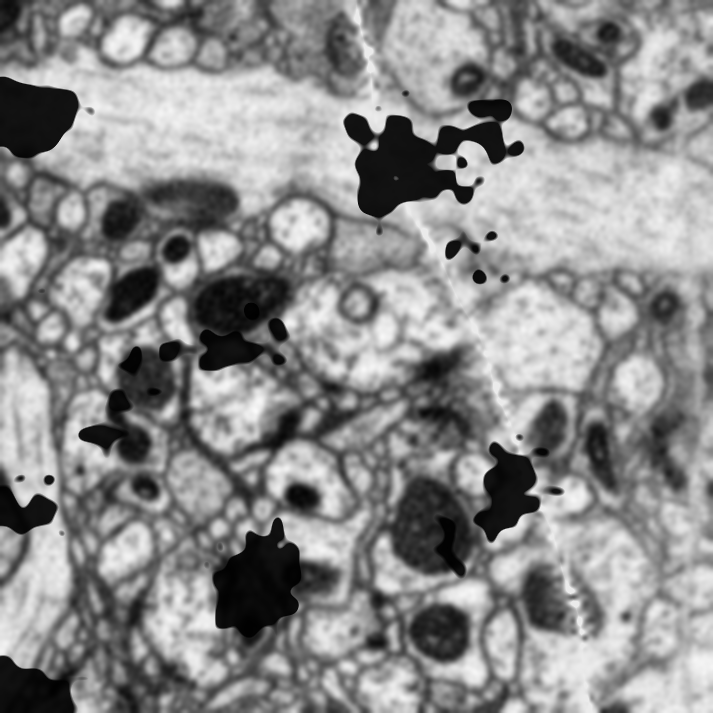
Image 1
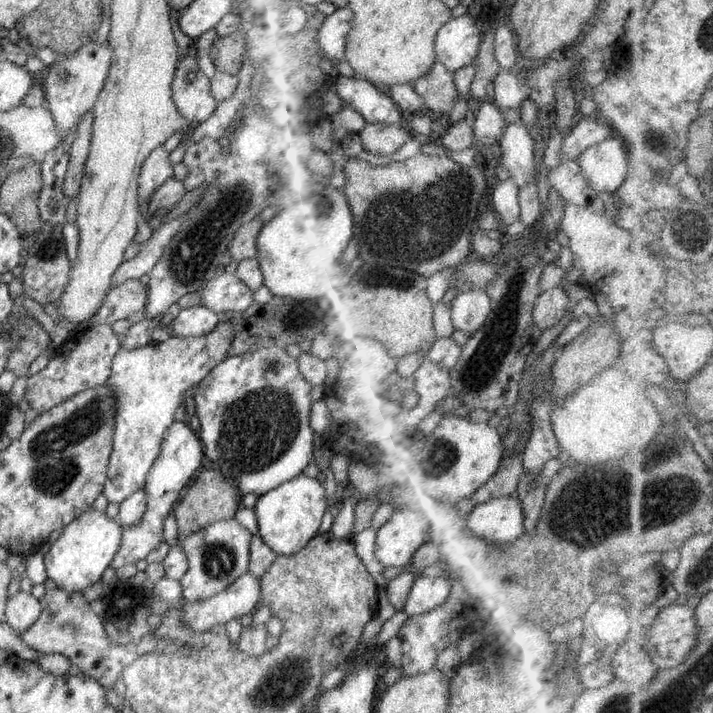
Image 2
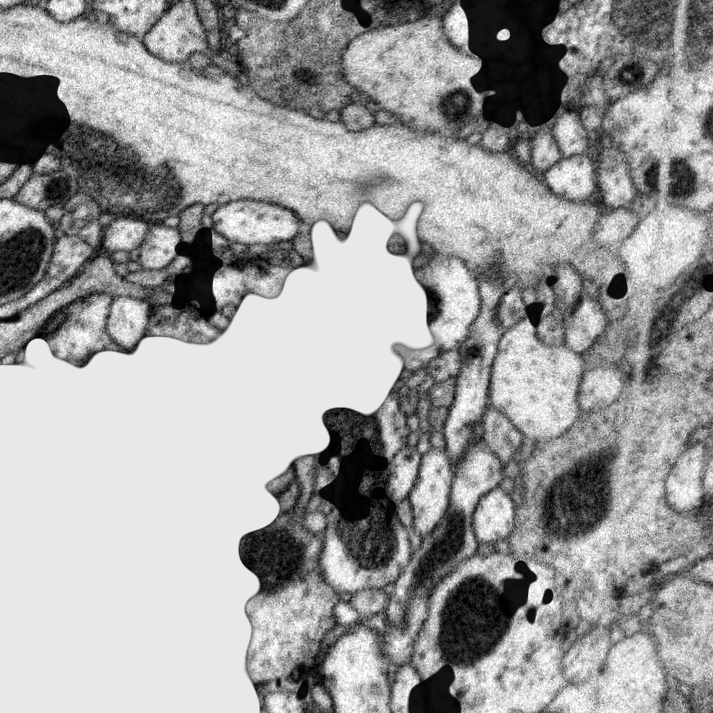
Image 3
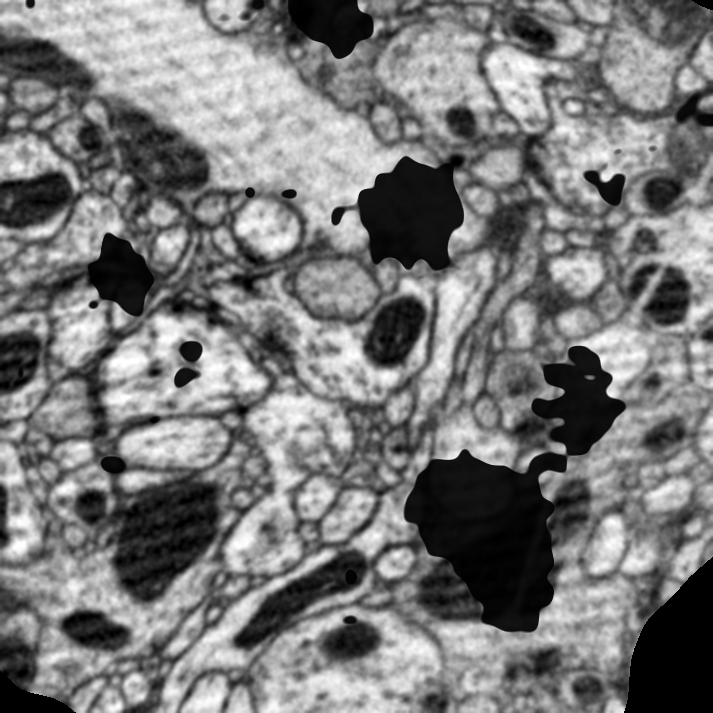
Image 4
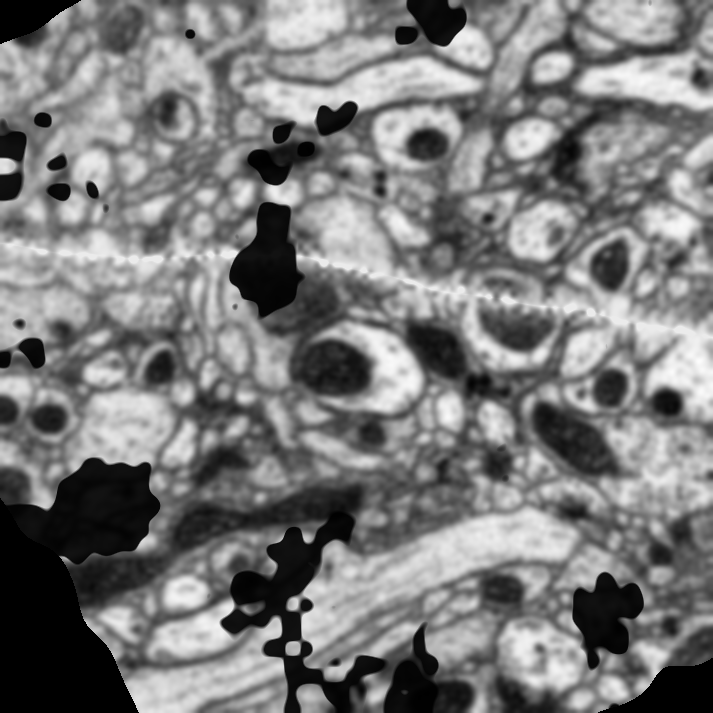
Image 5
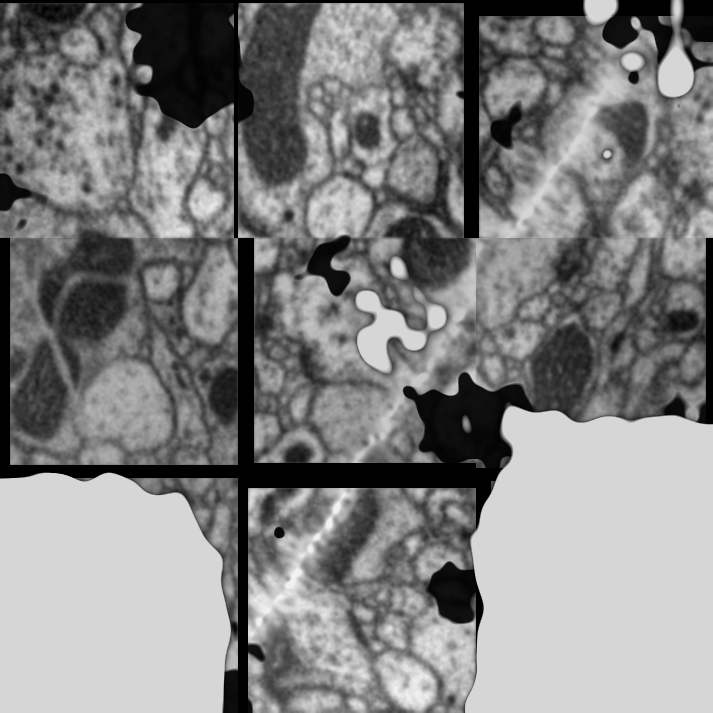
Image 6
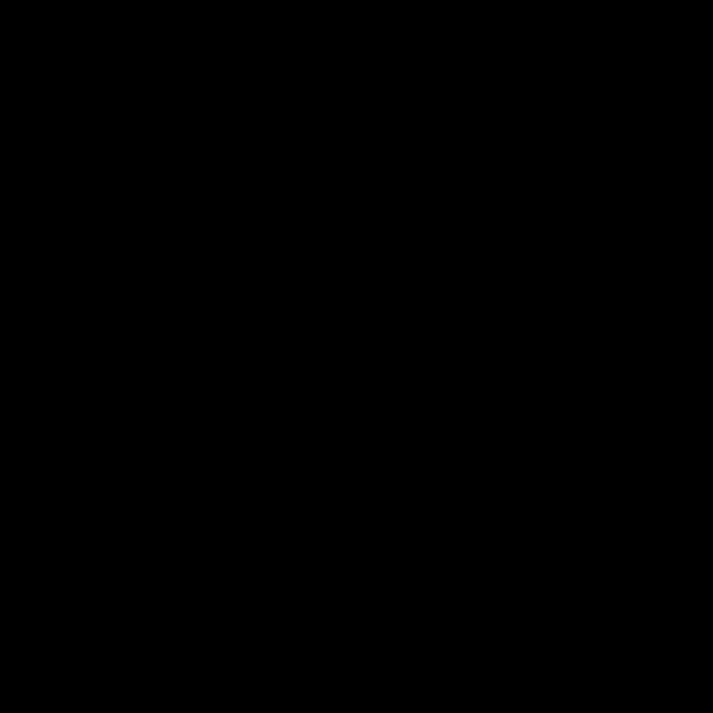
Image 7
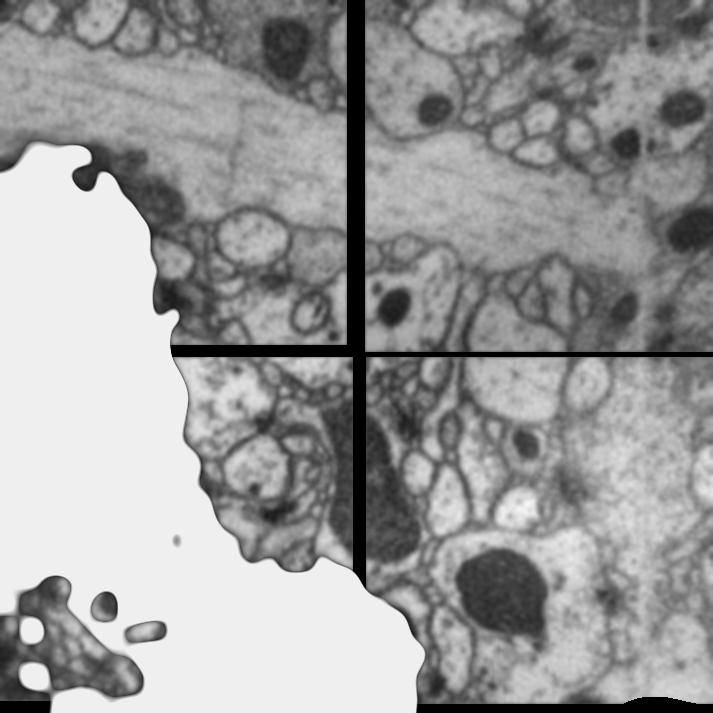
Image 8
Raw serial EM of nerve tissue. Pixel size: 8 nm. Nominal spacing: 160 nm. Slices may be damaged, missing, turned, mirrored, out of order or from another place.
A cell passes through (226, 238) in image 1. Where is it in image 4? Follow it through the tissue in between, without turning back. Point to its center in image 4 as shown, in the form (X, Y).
(167, 246)

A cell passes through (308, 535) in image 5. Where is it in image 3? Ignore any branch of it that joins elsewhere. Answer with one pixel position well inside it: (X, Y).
(177, 33)

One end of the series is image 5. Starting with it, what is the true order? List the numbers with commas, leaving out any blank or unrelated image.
5, 2, 6, 4, 3, 8, 1

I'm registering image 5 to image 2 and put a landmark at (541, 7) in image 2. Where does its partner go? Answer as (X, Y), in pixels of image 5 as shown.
(29, 333)

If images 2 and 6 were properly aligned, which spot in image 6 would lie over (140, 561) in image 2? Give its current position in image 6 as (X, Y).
(435, 99)

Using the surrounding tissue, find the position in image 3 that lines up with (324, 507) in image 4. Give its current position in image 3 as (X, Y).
(406, 484)

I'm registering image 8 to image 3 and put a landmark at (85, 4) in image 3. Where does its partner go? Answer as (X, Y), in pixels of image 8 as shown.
(55, 17)

